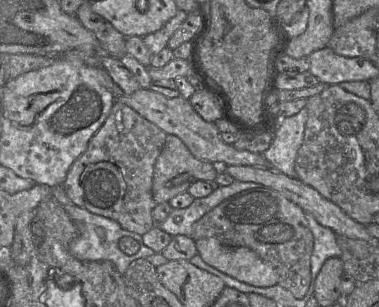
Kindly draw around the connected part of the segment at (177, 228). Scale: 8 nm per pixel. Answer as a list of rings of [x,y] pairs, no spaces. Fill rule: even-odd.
[[[236,180],[228,186],[217,186],[209,196],[194,199],[193,203],[186,208],[172,208],[168,217],[155,226],[171,236],[185,235],[190,237],[195,222],[207,212],[237,193],[261,186],[263,185],[254,182]]]

